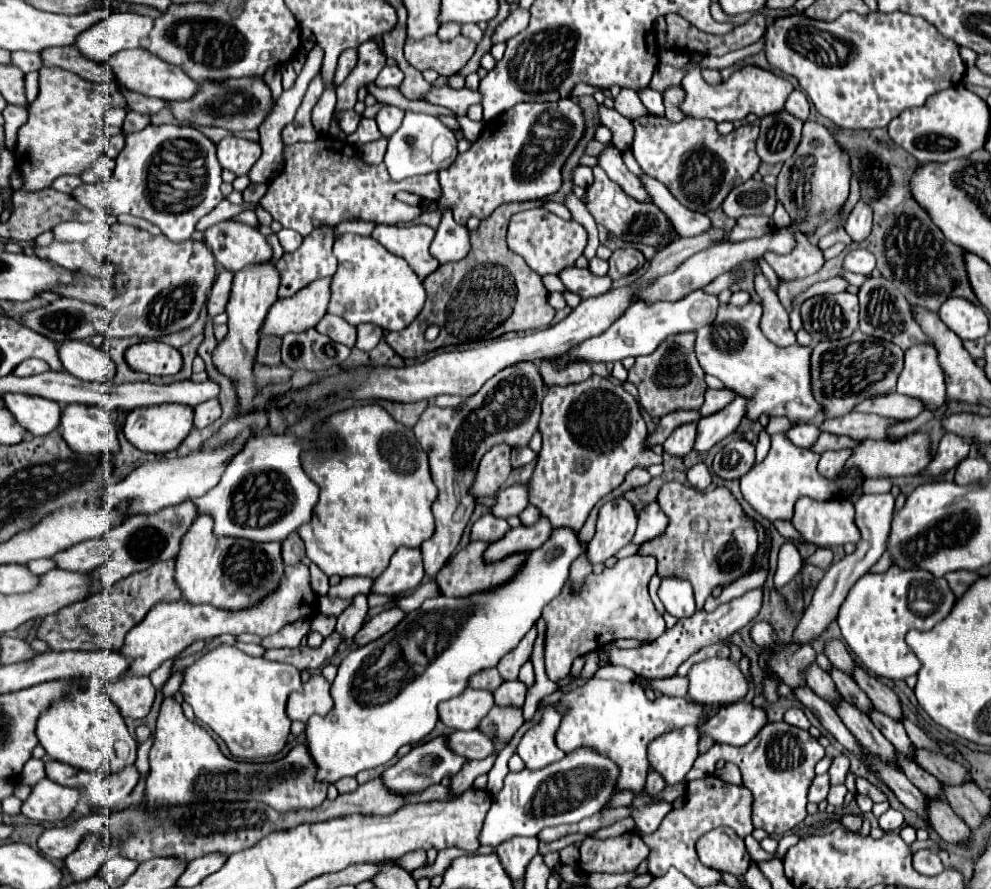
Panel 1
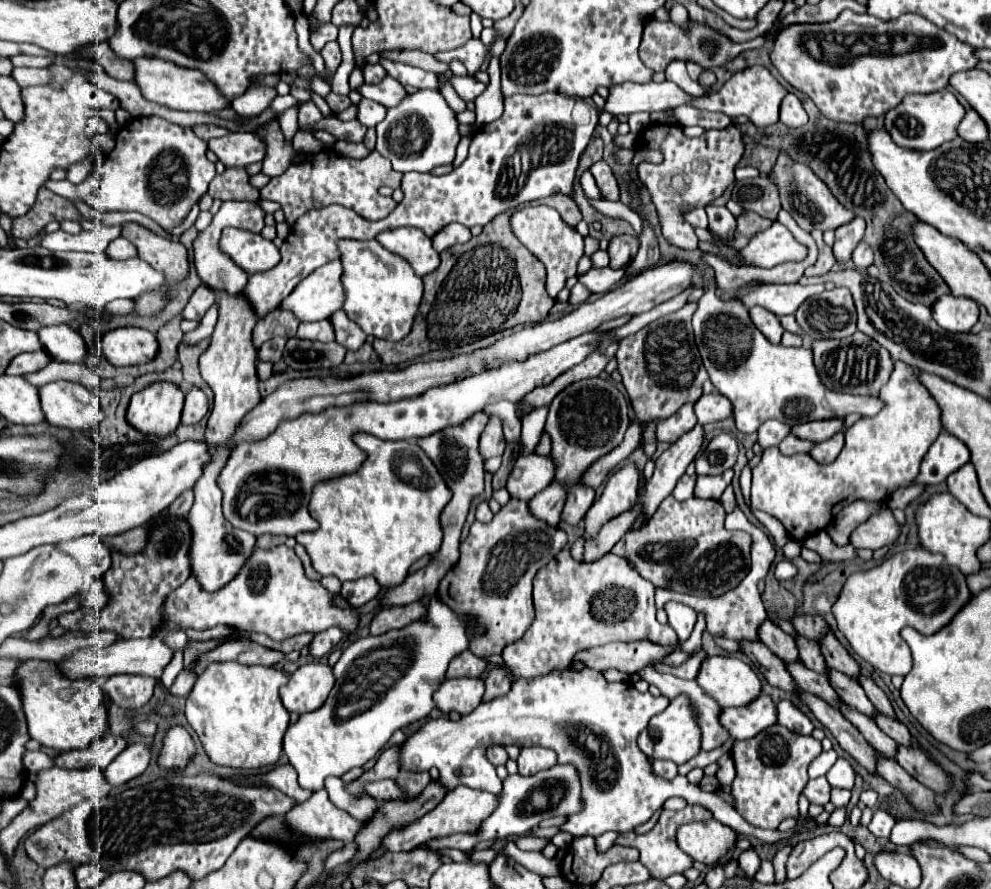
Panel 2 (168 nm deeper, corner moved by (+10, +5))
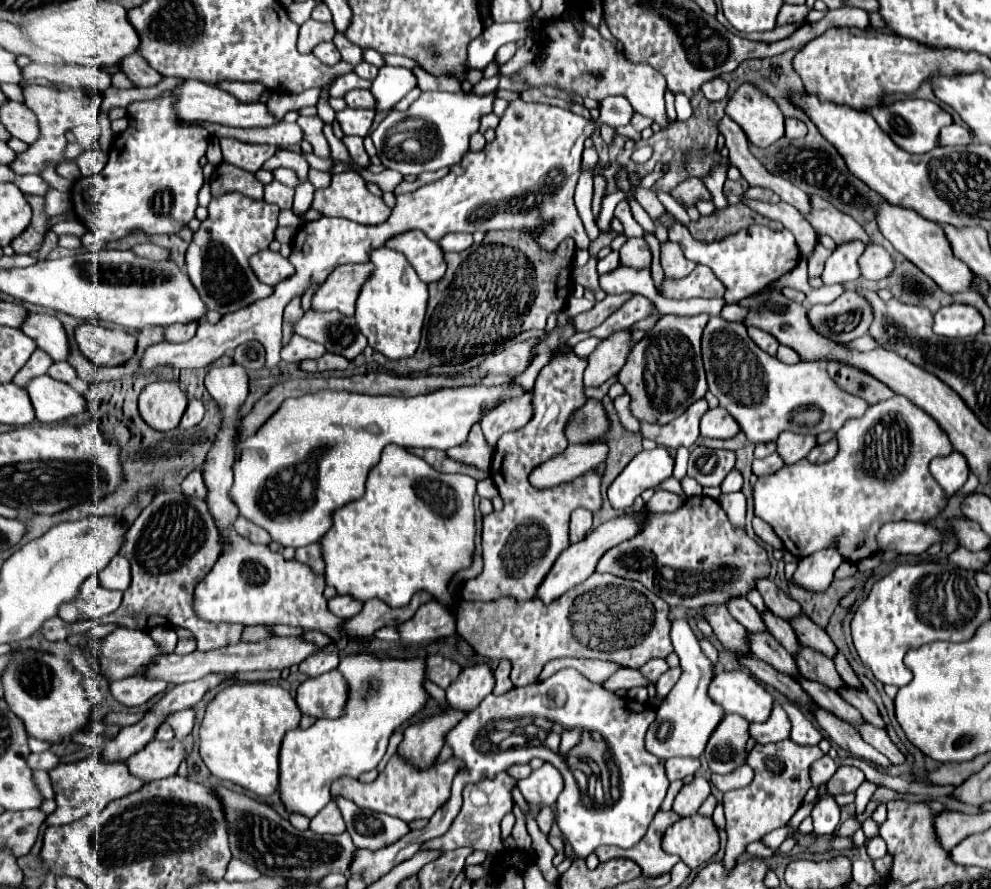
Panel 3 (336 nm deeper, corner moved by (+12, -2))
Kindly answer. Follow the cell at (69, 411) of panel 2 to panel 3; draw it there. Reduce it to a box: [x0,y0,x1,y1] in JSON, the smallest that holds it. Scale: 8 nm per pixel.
[26,374,86,422]

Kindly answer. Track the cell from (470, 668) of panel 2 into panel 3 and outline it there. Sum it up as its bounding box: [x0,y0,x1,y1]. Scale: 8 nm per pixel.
[426,654,462,688]

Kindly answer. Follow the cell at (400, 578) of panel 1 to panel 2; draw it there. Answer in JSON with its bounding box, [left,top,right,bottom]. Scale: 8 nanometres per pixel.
[340,577,380,605]

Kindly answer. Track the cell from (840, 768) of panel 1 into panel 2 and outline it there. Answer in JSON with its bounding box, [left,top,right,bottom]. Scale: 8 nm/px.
[826,757,856,789]

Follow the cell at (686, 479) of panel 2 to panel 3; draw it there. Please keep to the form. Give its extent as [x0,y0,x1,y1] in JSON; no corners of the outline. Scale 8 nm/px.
[644,490,684,514]

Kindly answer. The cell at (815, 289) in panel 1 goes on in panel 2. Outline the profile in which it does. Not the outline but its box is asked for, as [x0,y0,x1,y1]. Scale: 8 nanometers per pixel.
[742,283,824,316]

